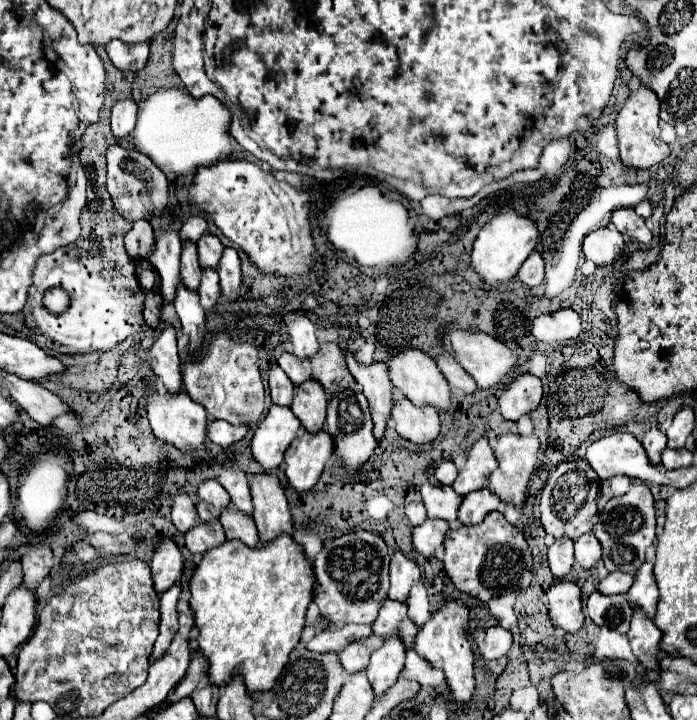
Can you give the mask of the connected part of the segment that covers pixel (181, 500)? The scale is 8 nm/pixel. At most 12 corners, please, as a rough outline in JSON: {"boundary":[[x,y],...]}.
{"boundary":[[191,496],[173,498],[171,518],[181,534],[197,524]]}

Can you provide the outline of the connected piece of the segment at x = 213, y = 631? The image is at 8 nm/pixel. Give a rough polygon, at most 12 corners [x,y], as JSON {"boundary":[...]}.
{"boundary":[[289,534],[203,554],[209,684],[271,690],[315,588]]}

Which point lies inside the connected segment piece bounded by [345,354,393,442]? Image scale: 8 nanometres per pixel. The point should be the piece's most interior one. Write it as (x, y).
(377, 387)

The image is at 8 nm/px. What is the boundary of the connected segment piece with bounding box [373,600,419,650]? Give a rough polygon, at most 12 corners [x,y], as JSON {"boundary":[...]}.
{"boundary":[[385,600],[373,634],[399,636],[411,650],[419,628],[407,618],[407,606]]}

